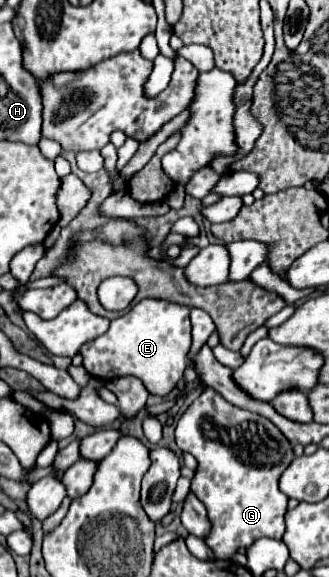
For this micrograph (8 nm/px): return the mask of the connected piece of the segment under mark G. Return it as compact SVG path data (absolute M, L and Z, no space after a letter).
M207 387L181 415L175 437L179 449L189 451L199 463L191 491L207 507L213 531L205 543L215 553L215 559L227 561L237 549L247 549L261 537L283 537L287 497L279 491L277 481L289 467L293 449L269 419L237 409Z

